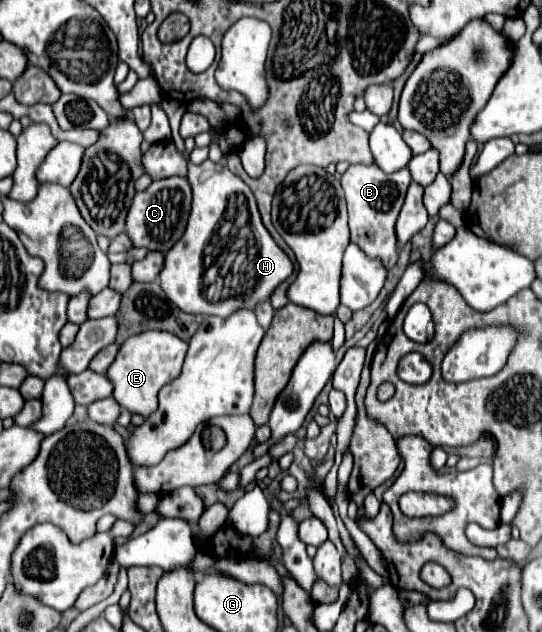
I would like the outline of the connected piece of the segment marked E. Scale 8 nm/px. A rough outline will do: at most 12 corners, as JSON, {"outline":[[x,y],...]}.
{"outline":[[166,331],[126,339],[106,373],[130,413],[156,411],[188,343]]}

